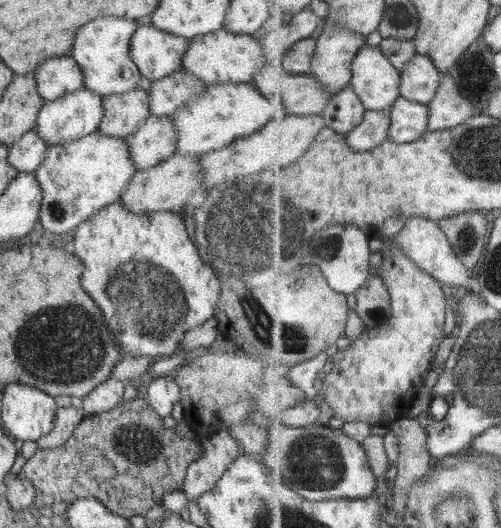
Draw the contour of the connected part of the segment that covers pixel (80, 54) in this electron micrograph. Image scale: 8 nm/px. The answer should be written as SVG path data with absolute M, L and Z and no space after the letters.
M118 16L98 17L80 27L70 57L78 64L84 87L100 96L125 93L138 88L141 74L130 59L130 39L138 28L136 20Z

